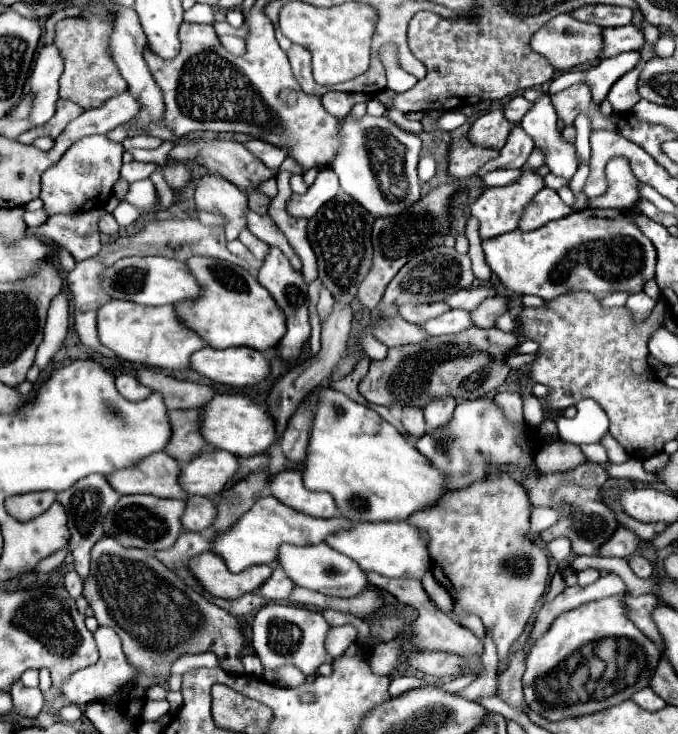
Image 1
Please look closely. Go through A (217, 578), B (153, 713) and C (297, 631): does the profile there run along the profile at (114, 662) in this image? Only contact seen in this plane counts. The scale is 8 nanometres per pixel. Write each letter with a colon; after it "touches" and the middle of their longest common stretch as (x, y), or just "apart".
A: apart
B: apart
C: apart

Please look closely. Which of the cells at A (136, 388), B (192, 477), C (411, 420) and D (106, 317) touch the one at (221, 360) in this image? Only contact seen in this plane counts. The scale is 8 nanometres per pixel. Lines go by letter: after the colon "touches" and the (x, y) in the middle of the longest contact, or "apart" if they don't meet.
A: apart
B: apart
C: apart
D: touches (193, 353)

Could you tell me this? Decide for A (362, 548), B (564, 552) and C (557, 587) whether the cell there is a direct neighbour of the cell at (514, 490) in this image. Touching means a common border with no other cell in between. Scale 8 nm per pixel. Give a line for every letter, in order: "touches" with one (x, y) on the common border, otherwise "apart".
A: touches (429, 556)
B: touches (546, 549)
C: touches (546, 590)

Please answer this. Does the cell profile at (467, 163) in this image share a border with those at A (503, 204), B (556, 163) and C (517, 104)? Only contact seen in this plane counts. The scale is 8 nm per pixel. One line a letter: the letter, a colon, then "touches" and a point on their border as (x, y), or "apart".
A: apart
B: apart
C: apart

